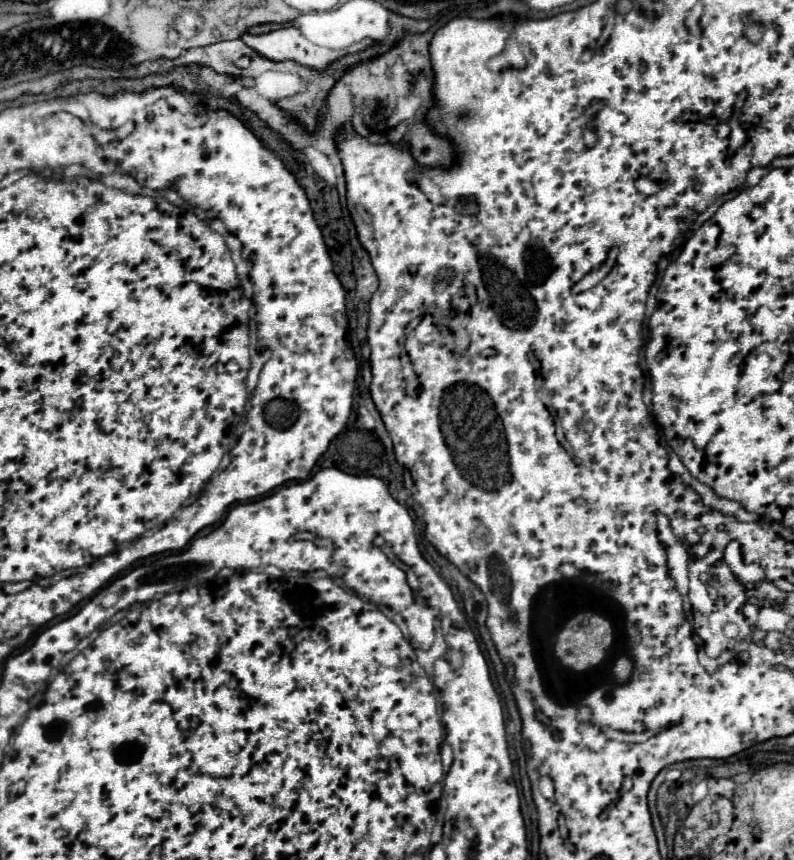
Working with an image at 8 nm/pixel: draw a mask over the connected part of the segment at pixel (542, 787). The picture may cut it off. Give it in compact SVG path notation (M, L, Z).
M538 775L538 791L544 799L548 801L554 801L554 781L548 777L548 775Z

